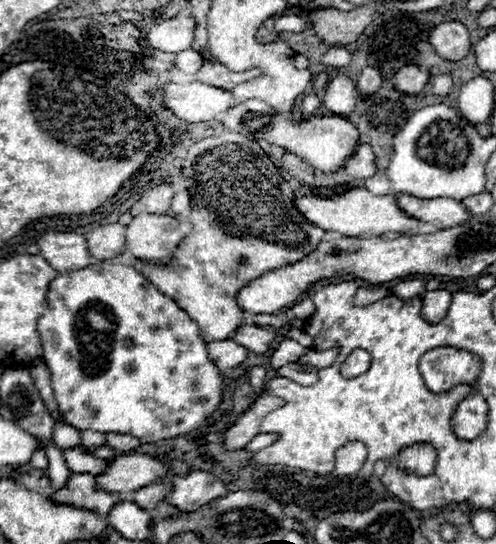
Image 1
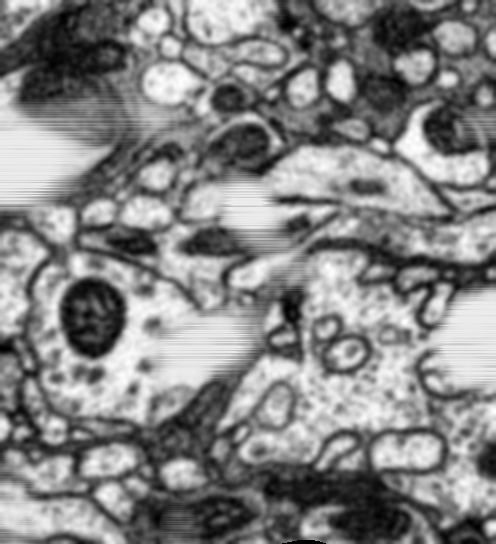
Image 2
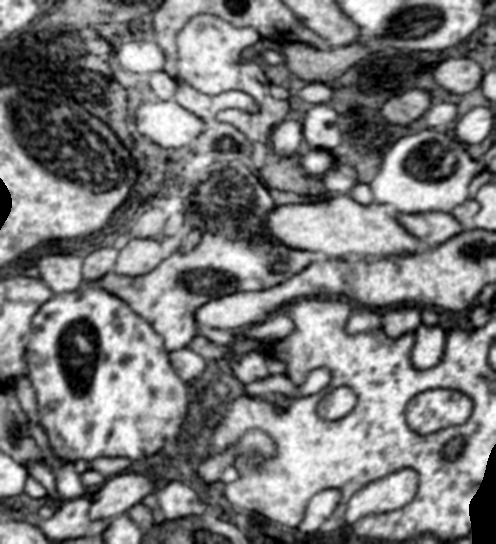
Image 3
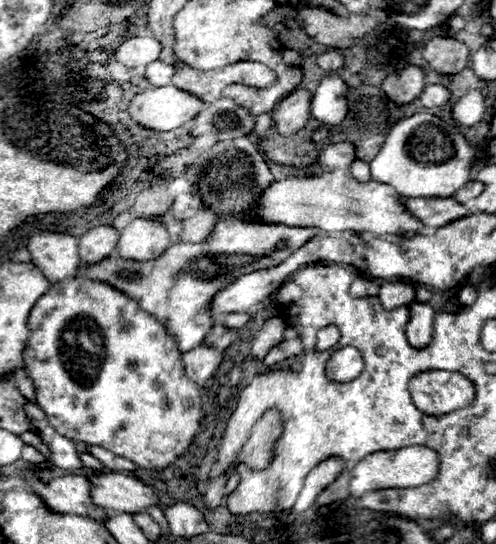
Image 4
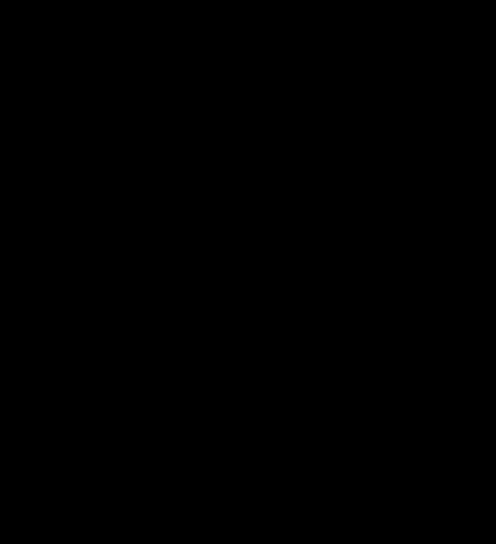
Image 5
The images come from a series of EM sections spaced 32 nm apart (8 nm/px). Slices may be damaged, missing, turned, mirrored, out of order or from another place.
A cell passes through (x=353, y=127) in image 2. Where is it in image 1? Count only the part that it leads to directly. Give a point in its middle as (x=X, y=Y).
(x=364, y=165)

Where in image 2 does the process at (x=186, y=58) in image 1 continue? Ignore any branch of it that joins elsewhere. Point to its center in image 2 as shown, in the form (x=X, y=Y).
(x=170, y=46)

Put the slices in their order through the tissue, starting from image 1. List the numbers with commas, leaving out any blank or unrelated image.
1, 3, 4, 2

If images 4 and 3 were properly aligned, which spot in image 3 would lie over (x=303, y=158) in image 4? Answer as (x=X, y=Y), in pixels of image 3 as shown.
(x=302, y=183)

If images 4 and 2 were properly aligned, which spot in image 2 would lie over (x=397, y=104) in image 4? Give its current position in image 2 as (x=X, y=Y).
(x=410, y=86)

